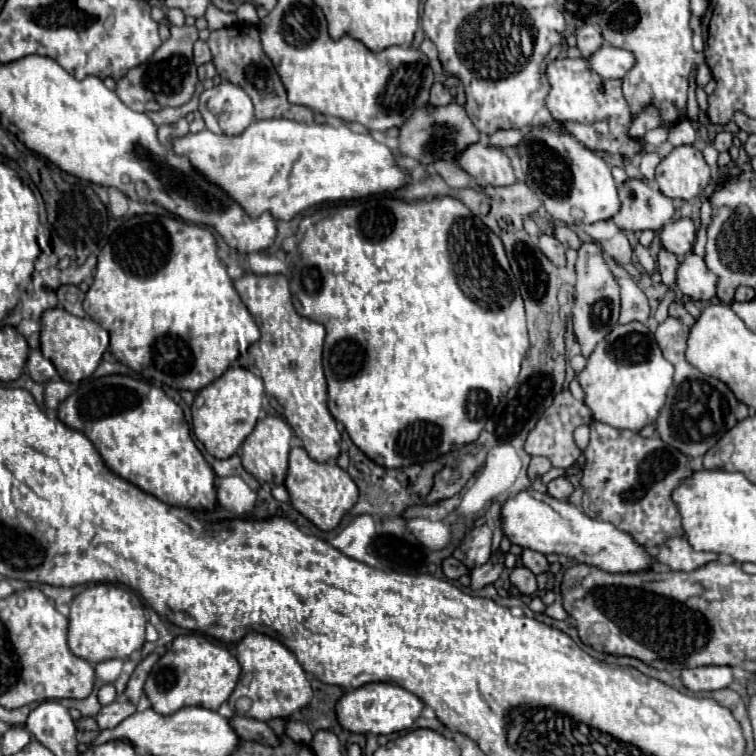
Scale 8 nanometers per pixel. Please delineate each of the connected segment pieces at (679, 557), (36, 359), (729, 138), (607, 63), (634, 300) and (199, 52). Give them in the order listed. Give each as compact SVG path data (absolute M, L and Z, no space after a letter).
M669 538L665 544L659 546L659 554L655 556L657 564L667 566L669 570L695 570L707 562L717 560L713 552L697 552L689 546L685 538Z
M39 350L31 352L29 360L27 360L27 370L29 370L29 376L37 382L37 384L47 384L49 380L53 380L57 376L55 372L55 366L41 356Z
M719 132L713 146L717 148L717 152L727 152L733 146L733 134L731 132Z
M603 44L593 56L587 58L589 70L603 78L623 78L633 66L633 54L609 44Z
M619 278L617 282L621 286L619 324L629 324L633 320L645 324L649 318L649 304L647 304L647 298L641 292L641 288L631 278Z
M197 40L197 42L195 42L195 50L193 50L193 62L195 62L197 66L201 66L201 64L205 64L205 62L209 62L209 60L211 60L211 52L209 52L207 42Z

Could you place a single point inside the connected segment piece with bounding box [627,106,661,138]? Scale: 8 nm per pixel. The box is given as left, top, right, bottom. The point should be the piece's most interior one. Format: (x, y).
(648, 119)

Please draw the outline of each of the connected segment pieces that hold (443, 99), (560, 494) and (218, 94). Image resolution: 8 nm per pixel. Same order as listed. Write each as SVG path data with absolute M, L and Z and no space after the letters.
M435 82L435 84L431 86L429 104L433 104L433 106L445 106L445 104L449 104L449 102L451 102L451 94L449 94L449 90L447 90L441 82Z
M559 476L555 480L551 480L547 484L547 492L553 496L553 498L559 498L559 500L567 500L569 494L573 492L573 484L569 482L567 476Z
M229 82L203 90L199 98L199 112L207 130L223 136L237 136L255 120L251 98L241 86Z

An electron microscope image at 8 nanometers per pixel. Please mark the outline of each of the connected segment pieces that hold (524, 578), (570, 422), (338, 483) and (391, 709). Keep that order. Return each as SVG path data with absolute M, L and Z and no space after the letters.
M517 566L511 572L511 584L517 586L517 590L525 596L533 596L537 592L537 582L535 582L535 574L531 570L527 570L525 566Z
M563 390L553 398L553 404L545 410L545 414L539 418L535 428L529 432L529 438L525 442L525 452L529 456L545 456L551 460L553 468L567 470L571 464L577 462L577 456L581 454L581 450L577 448L577 444L573 440L575 428L583 426L583 424L589 426L591 422L593 422L591 410L581 400L575 400L569 390Z
M293 448L289 454L289 474L285 478L285 488L289 492L293 508L325 532L333 530L341 522L345 512L357 502L359 496L355 482L345 470L337 466L335 460L319 464L311 460L303 448Z
M365 684L357 690L347 692L339 702L337 702L337 718L341 722L341 726L349 732L357 732L357 734L393 734L393 732L401 732L413 726L413 722L421 716L425 704L421 702L421 698L417 698L413 692L395 686L395 684Z

